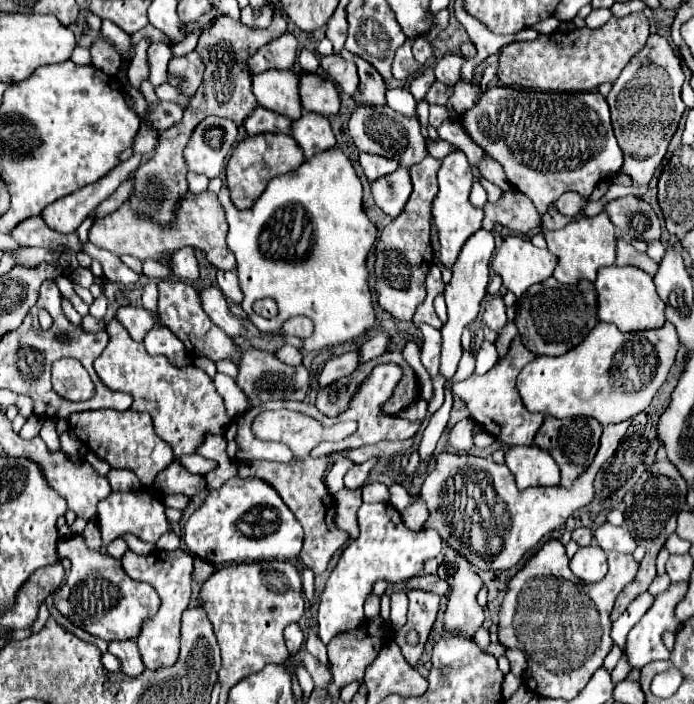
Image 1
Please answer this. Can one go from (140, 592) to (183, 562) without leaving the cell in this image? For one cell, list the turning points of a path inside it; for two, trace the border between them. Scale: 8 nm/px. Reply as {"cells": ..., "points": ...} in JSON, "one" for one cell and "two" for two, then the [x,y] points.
{"cells":"two","points":[[121,560],[125,573],[133,581],[147,582],[151,585],[161,600],[158,613],[143,623],[141,632],[136,640]]}

